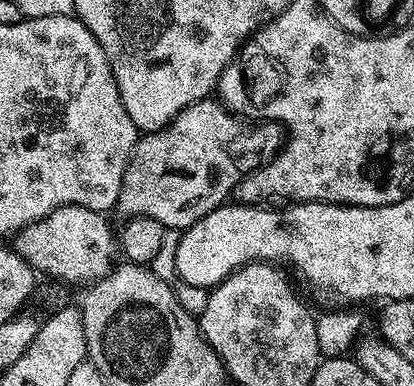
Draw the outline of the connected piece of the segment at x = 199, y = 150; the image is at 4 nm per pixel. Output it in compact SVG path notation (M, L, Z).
M206 98L195 102L191 106L187 106L187 110L183 110L173 119L170 124L158 130L158 132L146 132L138 139L133 156L129 159L129 165L127 170L123 174L123 186L119 190L119 198L117 199L116 211L122 212L125 218L134 216L149 216L151 219L155 219L166 228L178 228L184 230L190 228L195 222L199 222L199 218L203 218L207 214L211 214L211 210L220 208L222 204L226 203L234 195L237 183L250 176L251 173L256 172L258 168L263 167L264 164L268 164L282 148L285 147L287 139L287 133L282 125L276 124L273 120L254 120L252 118L246 118L236 112L230 112L220 99Z

